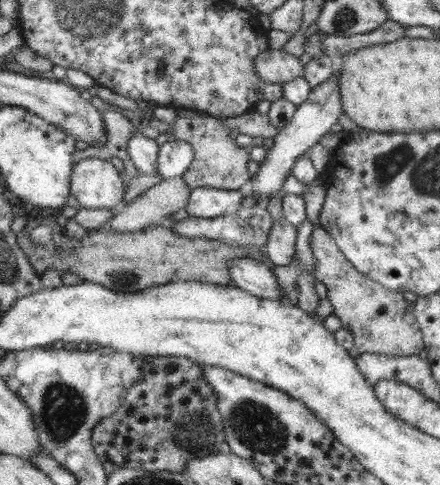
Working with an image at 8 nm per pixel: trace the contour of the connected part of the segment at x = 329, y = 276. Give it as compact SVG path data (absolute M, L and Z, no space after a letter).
M314 227L308 239L308 246L313 254L316 266L313 279L320 281L326 289L325 298L332 305L332 315L339 318L341 328L346 329L353 338L353 345L359 353L378 353L388 356L410 356L418 354L424 348L422 335L413 315L413 303L406 301L402 293L378 285L374 280L367 278L344 258L336 243L320 227Z

